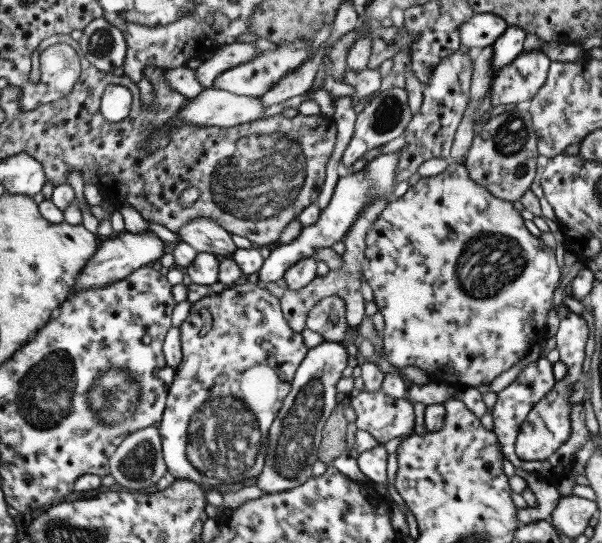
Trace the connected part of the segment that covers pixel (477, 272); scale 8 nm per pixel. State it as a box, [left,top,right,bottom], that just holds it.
[363,161,561,387]

